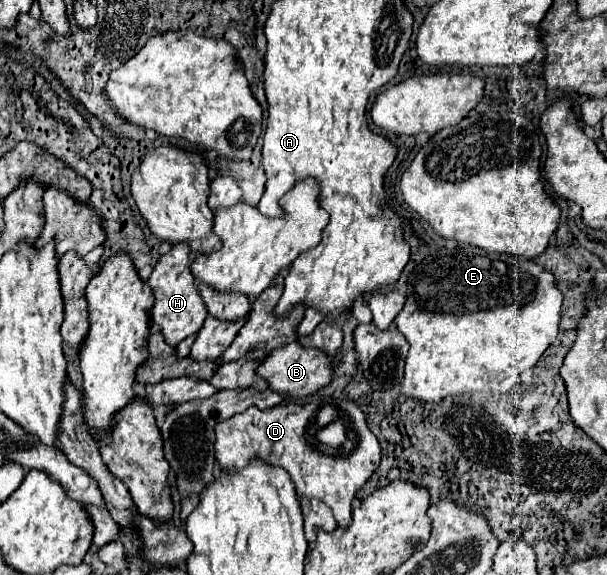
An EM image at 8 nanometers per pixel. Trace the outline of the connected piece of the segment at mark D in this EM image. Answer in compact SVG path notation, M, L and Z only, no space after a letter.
M346 400L346 412L350 414L354 432L358 434L356 448L348 456L332 456L326 454L306 440L306 430L314 422L314 402L306 404L278 404L266 410L260 410L256 406L250 406L246 412L234 414L228 420L218 422L216 430L216 460L222 468L244 468L250 458L262 458L264 462L270 462L272 466L284 468L292 482L296 484L296 492L302 496L318 498L326 502L340 528L346 528L352 520L352 500L356 492L362 488L362 484L372 476L372 472L380 464L380 444L378 438L368 430L364 412L354 404Z

